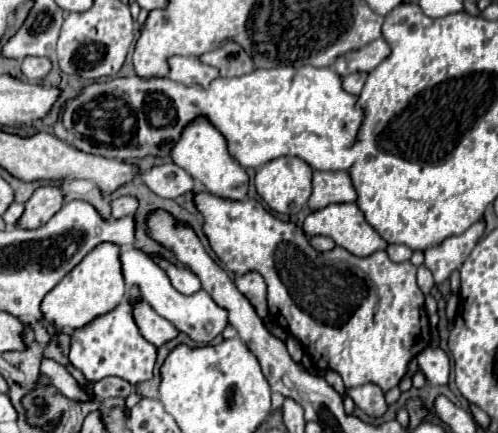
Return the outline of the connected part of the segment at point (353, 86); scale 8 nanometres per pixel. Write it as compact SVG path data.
M355 72L355 74L351 74L351 76L345 76L345 78L343 78L343 90L357 96L357 94L361 92L363 84L365 84L365 76L367 76L365 72Z

